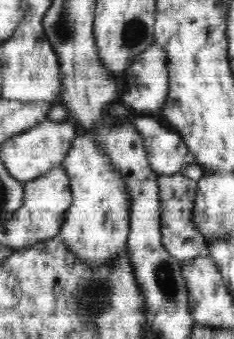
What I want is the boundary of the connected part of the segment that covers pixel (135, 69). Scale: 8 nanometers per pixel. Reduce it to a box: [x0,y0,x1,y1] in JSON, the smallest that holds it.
[121,43,168,115]

